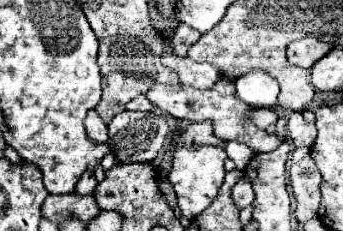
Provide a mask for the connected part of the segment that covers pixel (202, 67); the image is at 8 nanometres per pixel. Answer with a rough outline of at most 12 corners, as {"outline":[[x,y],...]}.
{"outline":[[175,29],[163,31],[165,53],[161,63],[179,75],[183,85],[213,87],[213,67],[177,57],[171,51]]}

